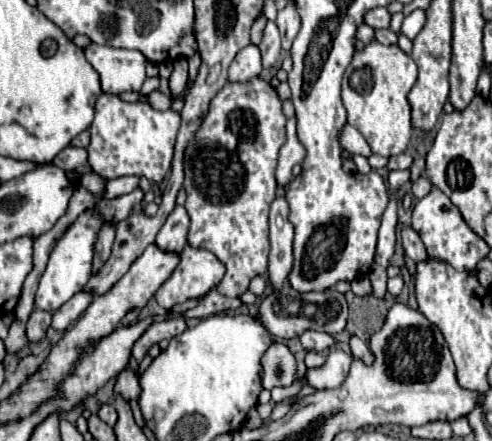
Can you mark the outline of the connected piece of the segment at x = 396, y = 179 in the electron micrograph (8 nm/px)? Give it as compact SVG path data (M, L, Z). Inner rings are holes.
M394 170L389 173L389 193L395 193L406 182L410 181L410 171L407 170Z

